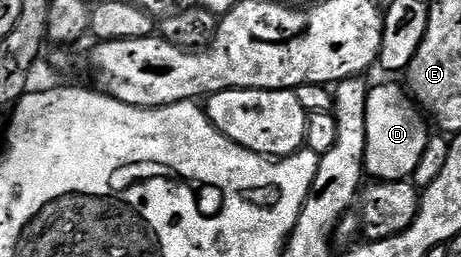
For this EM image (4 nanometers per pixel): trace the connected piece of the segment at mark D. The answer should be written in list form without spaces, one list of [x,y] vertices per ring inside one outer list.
[[[373,85],[367,99],[367,151],[365,152],[365,171],[370,178],[378,181],[404,181],[412,178],[415,167],[419,167],[419,155],[427,147],[431,130],[425,126],[422,110],[415,104],[412,96],[397,85]]]

